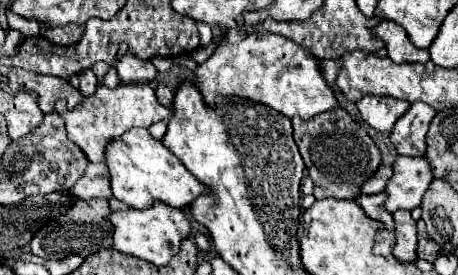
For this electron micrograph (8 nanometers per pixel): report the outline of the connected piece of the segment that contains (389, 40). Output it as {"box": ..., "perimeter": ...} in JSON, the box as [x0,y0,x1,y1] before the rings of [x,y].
{"box":[372,20,430,64],"perimeter":[[[382,20],[378,26],[372,28],[372,34],[386,44],[388,56],[390,56],[390,60],[396,62],[396,64],[402,64],[402,62],[422,62],[422,64],[424,64],[426,60],[430,60],[428,50],[416,48],[416,46],[408,40],[404,28],[398,26],[396,22]]]}

